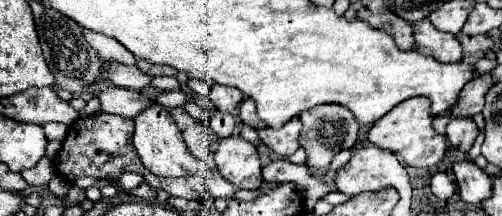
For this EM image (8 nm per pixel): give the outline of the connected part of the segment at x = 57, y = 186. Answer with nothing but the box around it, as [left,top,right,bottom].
[48,175,70,199]

